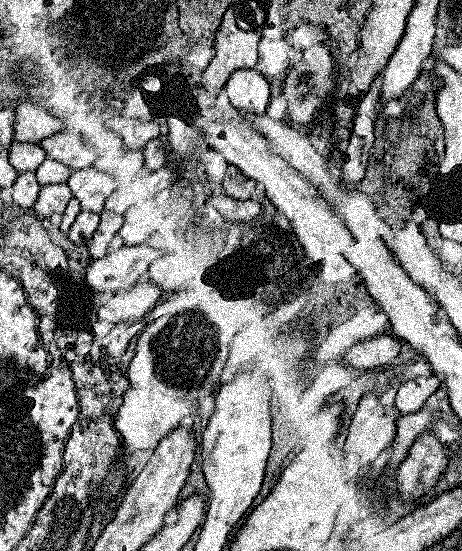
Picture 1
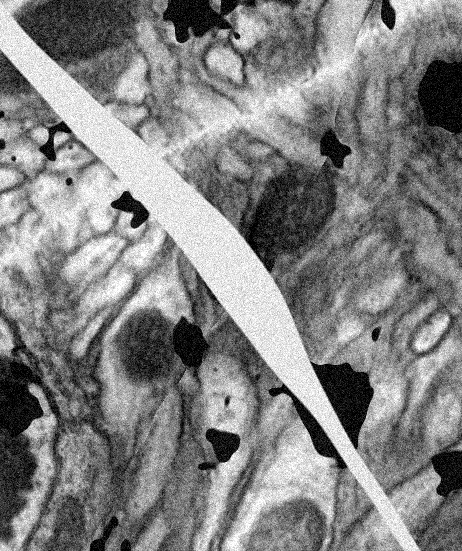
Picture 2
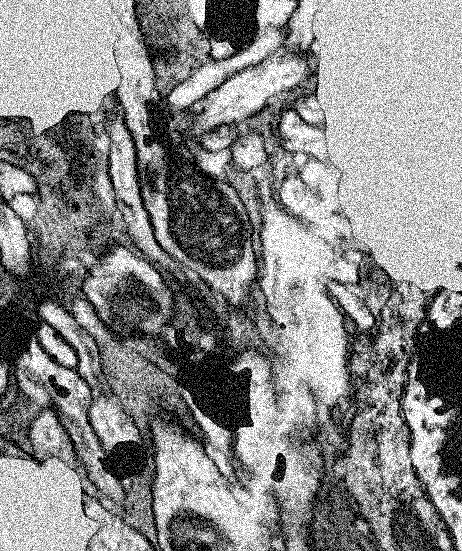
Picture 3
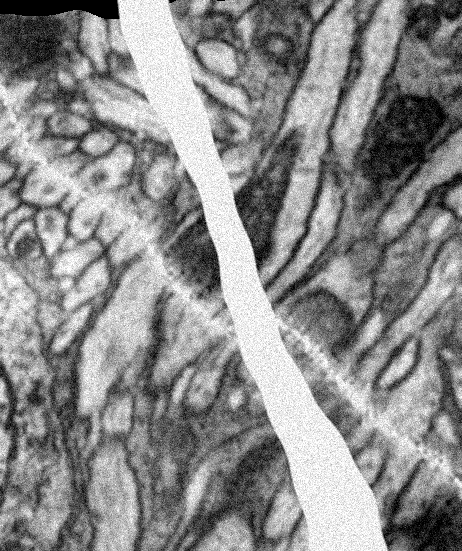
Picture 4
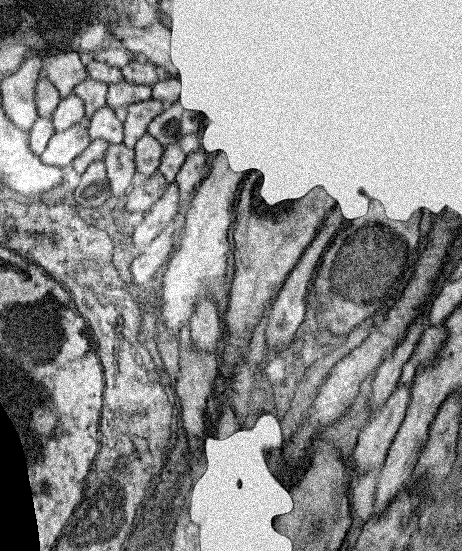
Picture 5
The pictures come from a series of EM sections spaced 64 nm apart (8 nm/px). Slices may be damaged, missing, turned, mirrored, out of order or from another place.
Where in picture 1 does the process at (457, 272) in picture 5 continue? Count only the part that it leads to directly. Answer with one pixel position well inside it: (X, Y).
(410, 397)

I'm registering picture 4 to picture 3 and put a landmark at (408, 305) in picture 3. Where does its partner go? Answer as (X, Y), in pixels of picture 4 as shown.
(11, 334)

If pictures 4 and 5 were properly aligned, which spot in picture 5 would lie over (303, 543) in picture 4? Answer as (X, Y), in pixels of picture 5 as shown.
(401, 455)

